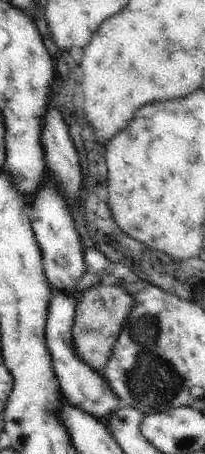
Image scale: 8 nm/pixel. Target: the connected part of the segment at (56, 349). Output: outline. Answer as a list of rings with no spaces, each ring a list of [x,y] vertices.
[[[51,290],[51,302],[49,302],[49,310],[47,310],[47,326],[45,326],[45,338],[47,338],[47,348],[51,352],[53,358],[53,368],[55,368],[55,376],[59,378],[61,390],[67,396],[67,400],[71,400],[71,404],[91,412],[99,422],[105,422],[110,425],[111,417],[119,410],[121,400],[109,388],[107,380],[101,373],[95,372],[89,364],[85,364],[77,352],[73,352],[71,346],[71,326],[73,326],[73,318],[75,318],[76,304],[73,296],[63,294],[59,290]]]

